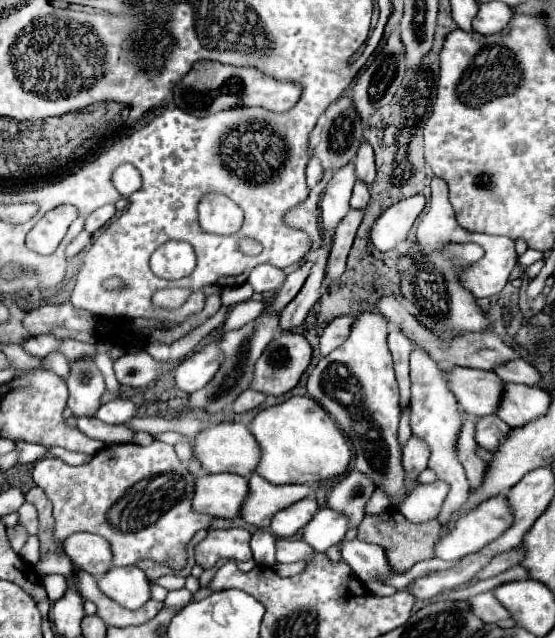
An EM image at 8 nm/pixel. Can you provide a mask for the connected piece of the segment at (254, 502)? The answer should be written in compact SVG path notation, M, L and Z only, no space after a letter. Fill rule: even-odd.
M260 474L250 476L250 494L244 502L244 508L240 516L258 528L268 528L274 514L292 506L294 502L308 498L314 494L312 486L298 486L298 484L286 484L286 486L274 486L266 482Z

